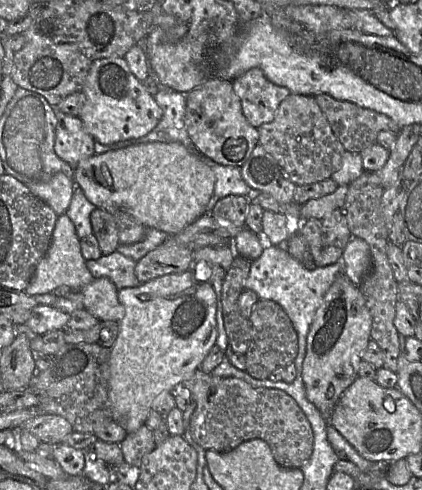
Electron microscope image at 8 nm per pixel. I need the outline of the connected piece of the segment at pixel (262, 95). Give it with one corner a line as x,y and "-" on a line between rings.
256,67
232,80
232,83
244,116
255,128
272,122
280,103
291,94
286,87
270,82

